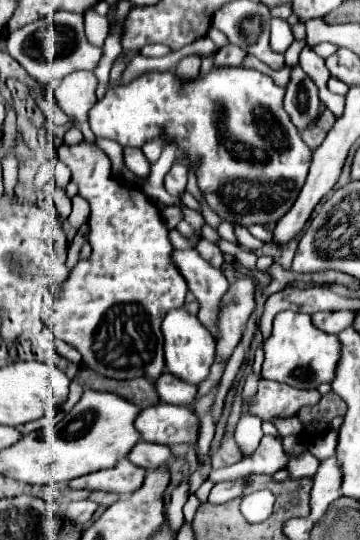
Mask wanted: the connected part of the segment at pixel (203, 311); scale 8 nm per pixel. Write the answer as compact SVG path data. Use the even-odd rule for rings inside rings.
M174 249L172 261L188 283L188 289L200 301L198 319L218 335L218 315L220 315L220 299L224 291L228 291L228 281L224 273L212 267L206 259L200 259L196 249Z

